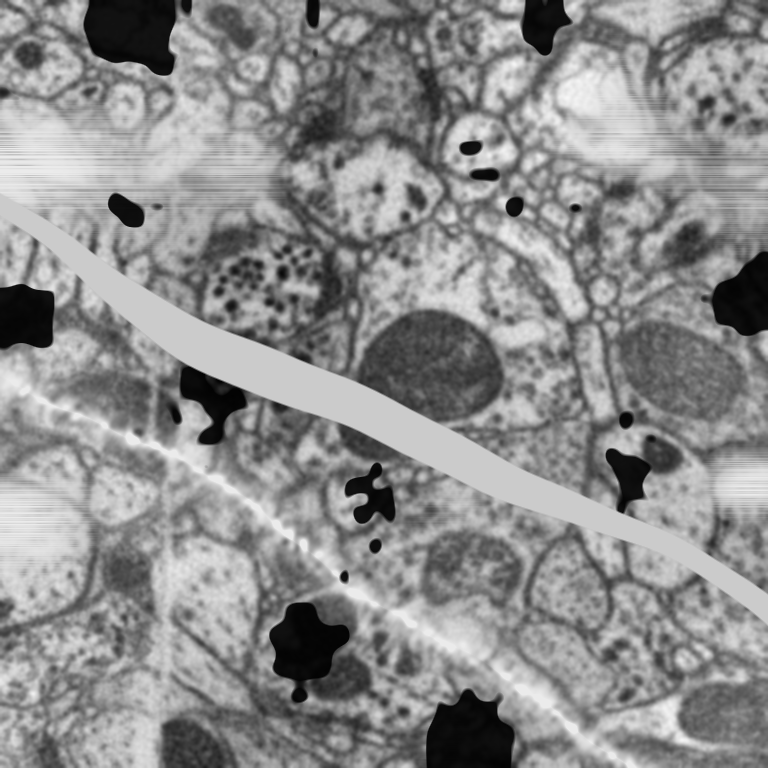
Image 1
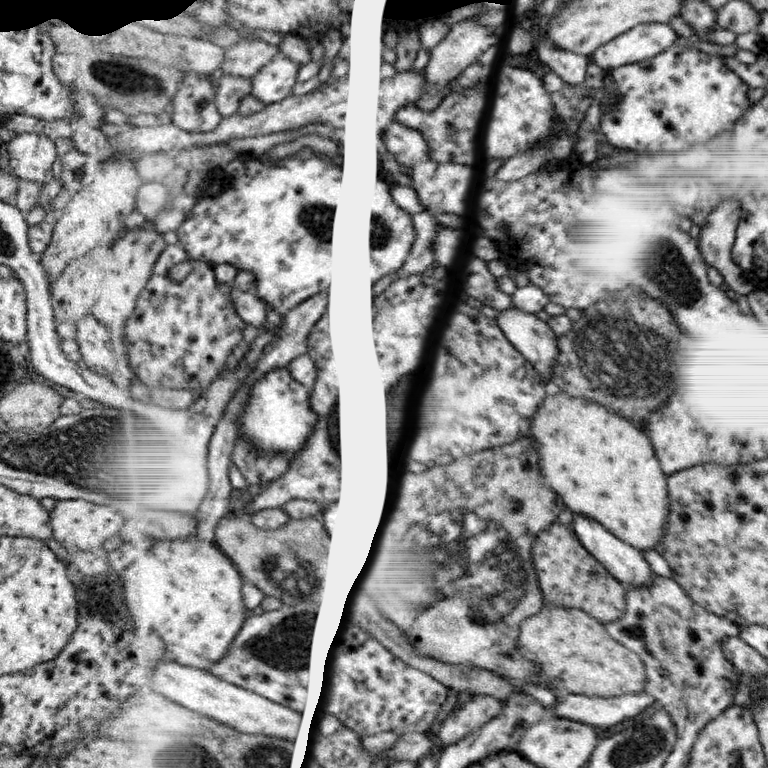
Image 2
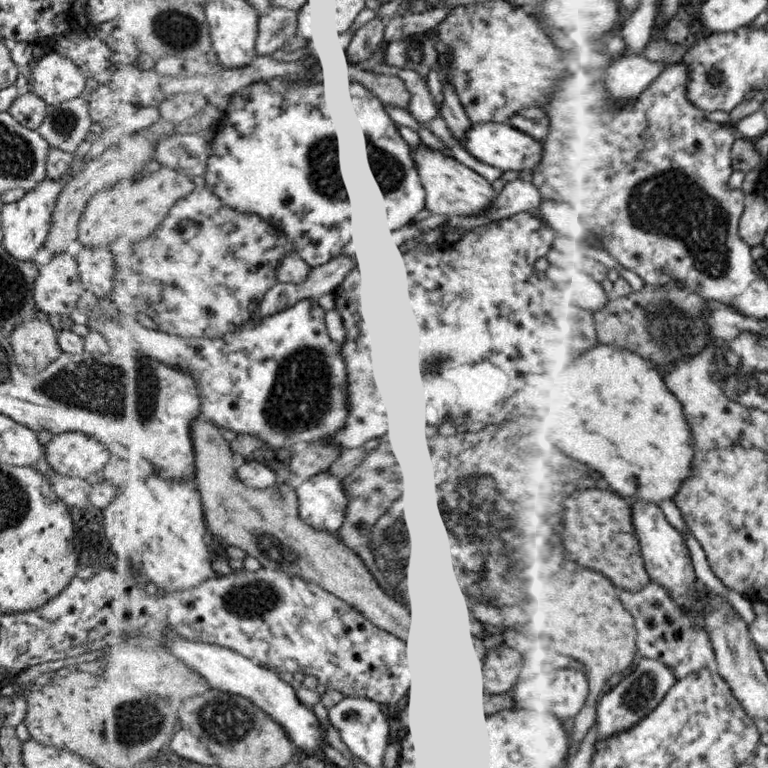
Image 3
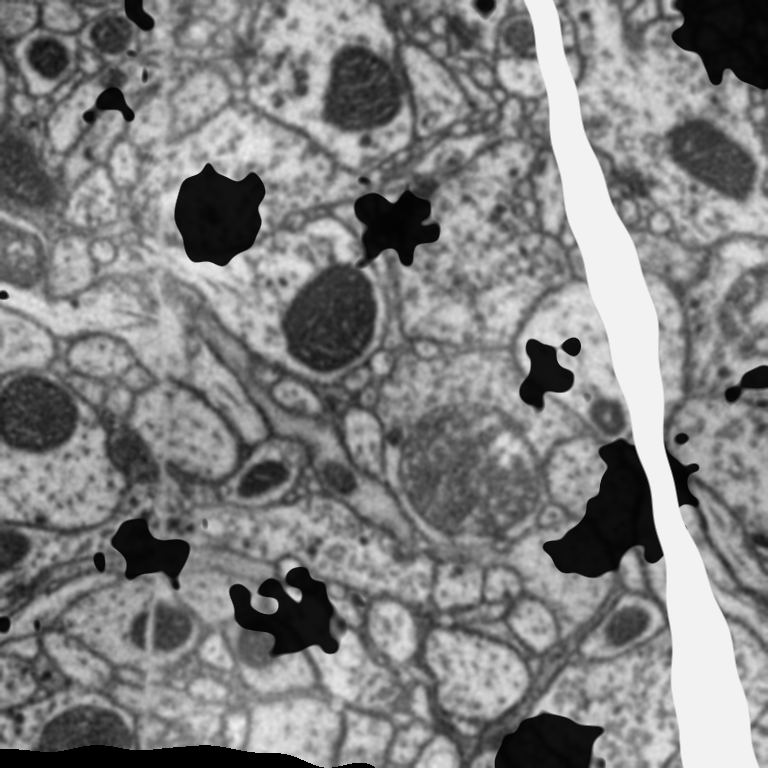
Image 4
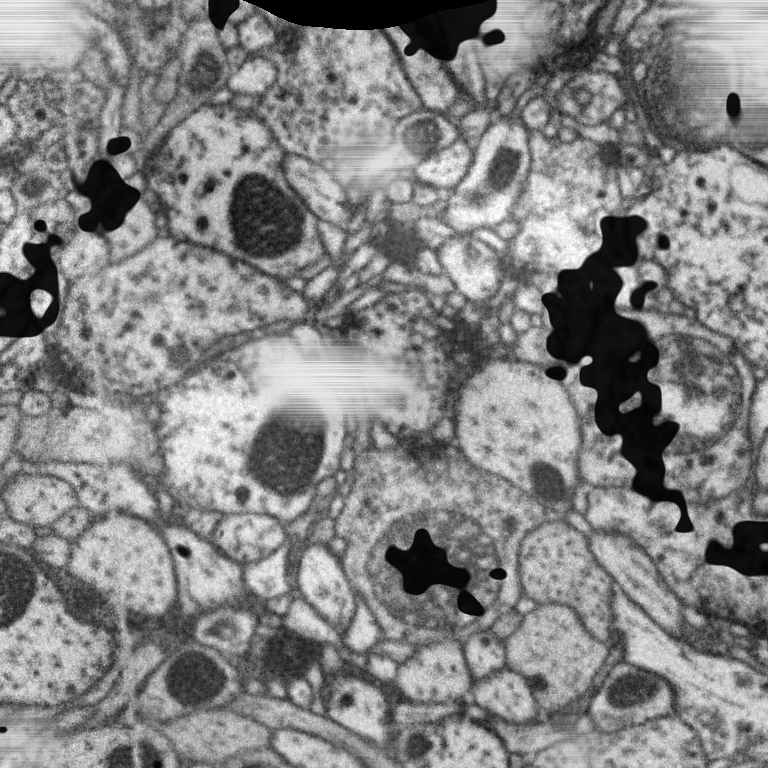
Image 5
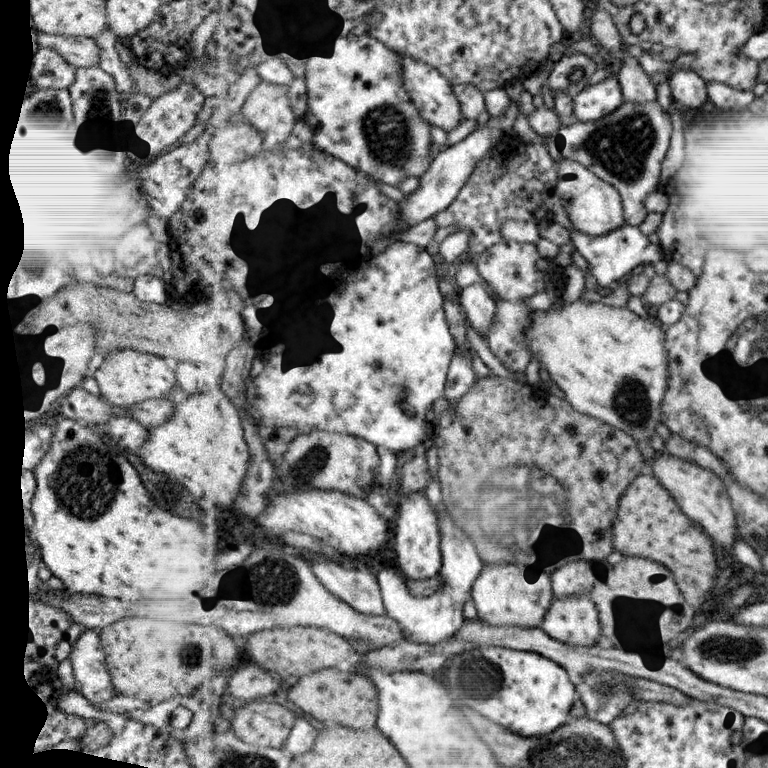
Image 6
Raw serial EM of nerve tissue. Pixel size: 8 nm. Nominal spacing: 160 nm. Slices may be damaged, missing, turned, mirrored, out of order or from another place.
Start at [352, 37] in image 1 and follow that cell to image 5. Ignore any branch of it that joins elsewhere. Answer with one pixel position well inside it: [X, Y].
[256, 33]

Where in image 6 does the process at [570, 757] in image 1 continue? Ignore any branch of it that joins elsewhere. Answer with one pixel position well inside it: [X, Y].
[576, 620]

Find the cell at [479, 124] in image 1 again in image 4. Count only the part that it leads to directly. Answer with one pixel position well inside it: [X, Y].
[530, 77]

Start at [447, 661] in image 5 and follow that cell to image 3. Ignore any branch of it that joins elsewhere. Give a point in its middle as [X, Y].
[501, 672]

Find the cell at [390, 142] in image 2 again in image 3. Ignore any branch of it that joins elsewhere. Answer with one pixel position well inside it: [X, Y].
[423, 107]

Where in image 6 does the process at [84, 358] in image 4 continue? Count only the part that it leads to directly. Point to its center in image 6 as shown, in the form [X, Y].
[125, 377]

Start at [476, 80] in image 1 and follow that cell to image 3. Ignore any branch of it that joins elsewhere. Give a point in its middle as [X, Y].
[501, 64]

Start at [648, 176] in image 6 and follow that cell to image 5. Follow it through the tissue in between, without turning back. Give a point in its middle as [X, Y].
[503, 164]

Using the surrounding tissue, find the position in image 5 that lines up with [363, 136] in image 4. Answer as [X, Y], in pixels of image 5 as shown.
[282, 257]

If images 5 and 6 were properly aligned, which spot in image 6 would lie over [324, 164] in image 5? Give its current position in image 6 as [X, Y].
[468, 93]

